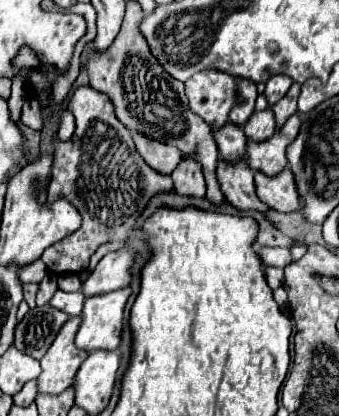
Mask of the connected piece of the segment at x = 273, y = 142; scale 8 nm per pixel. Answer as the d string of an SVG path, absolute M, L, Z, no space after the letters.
M295 114L291 116L281 134L275 134L267 142L247 142L247 164L253 172L263 172L267 176L281 174L287 168L287 146L299 134L301 118Z

